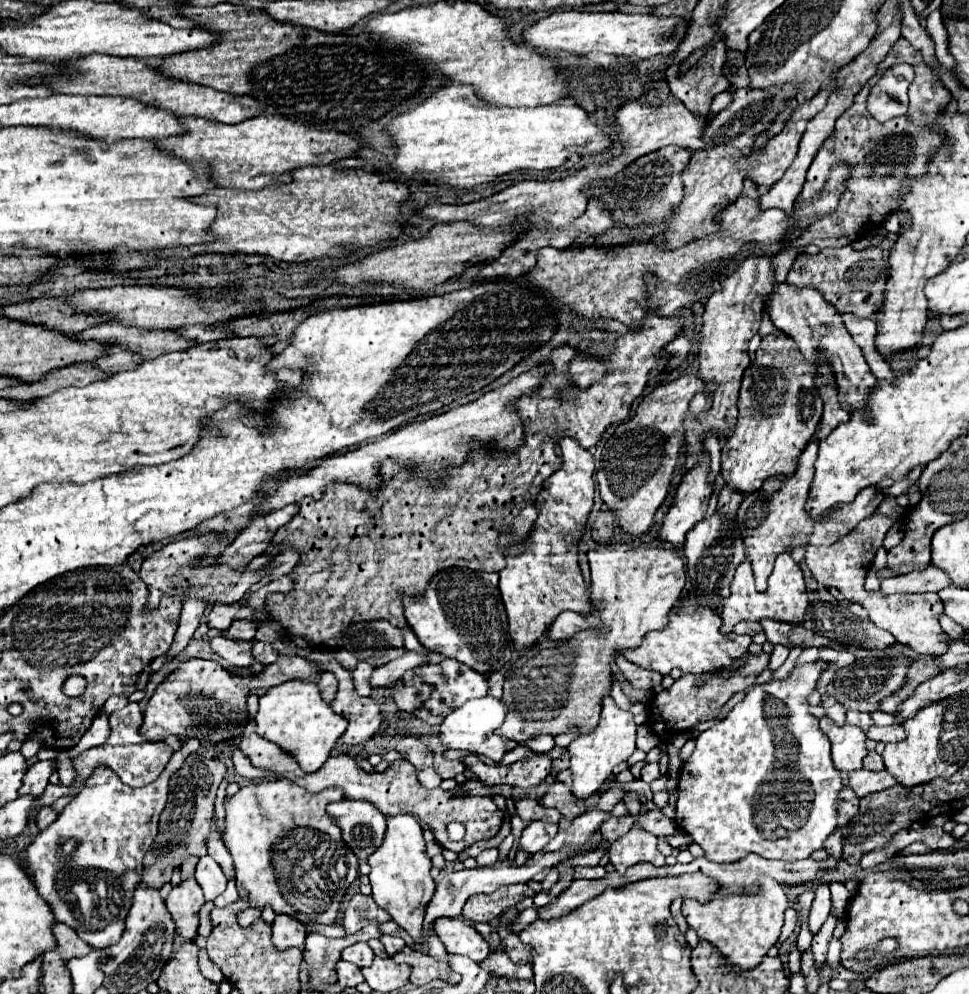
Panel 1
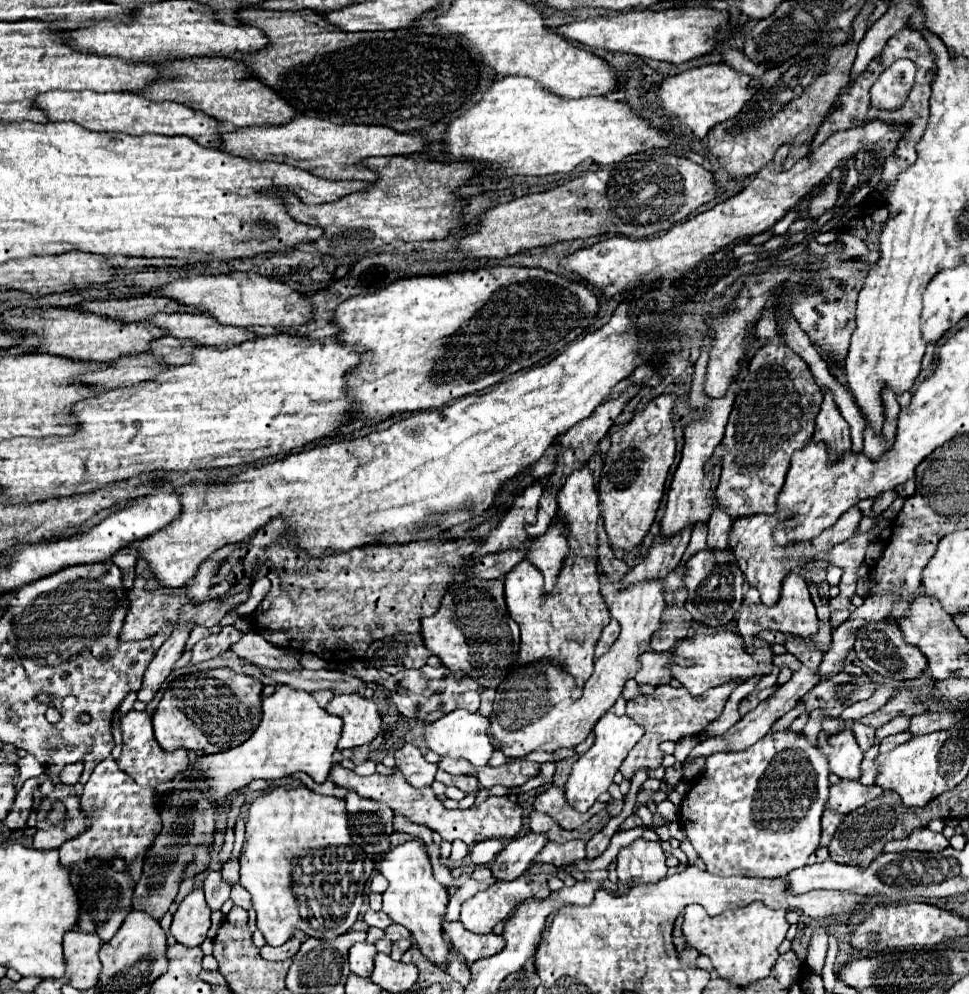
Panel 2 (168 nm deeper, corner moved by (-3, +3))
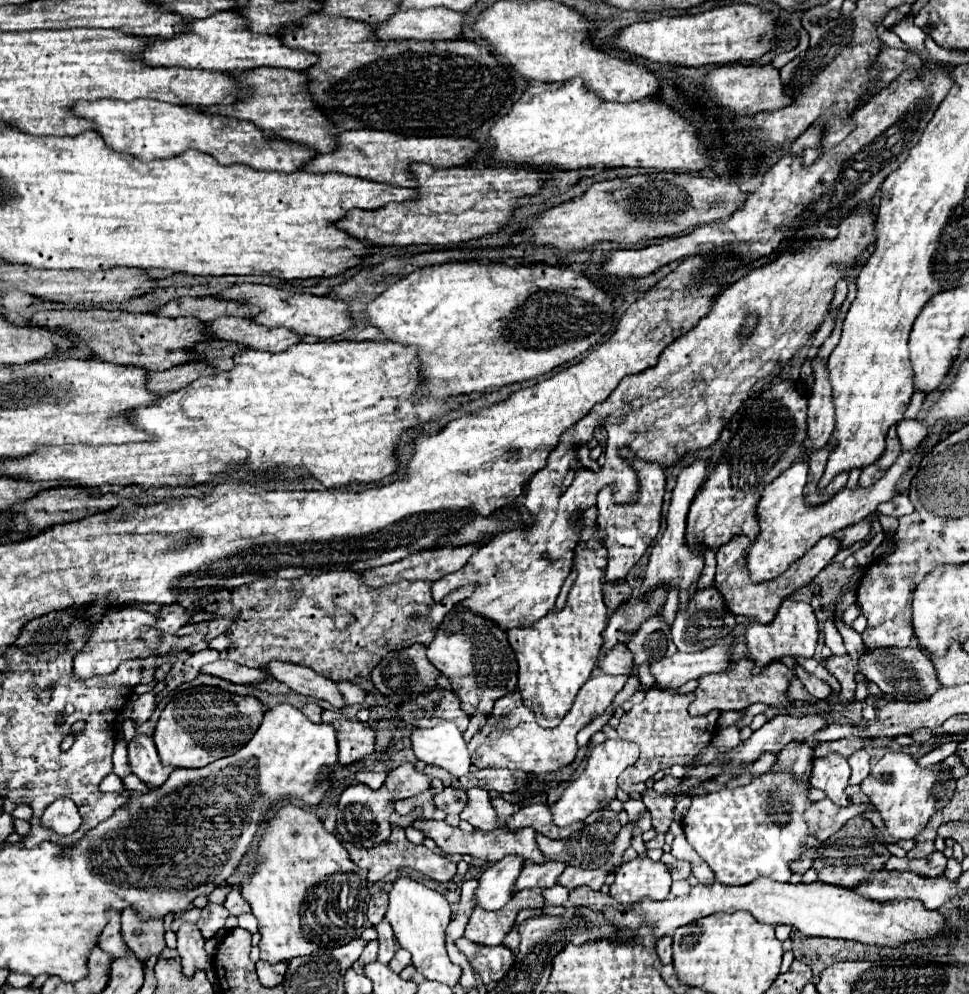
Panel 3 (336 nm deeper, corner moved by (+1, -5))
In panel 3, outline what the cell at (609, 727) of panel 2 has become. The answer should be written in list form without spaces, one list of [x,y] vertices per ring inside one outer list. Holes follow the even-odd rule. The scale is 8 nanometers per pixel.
[[[606,739],[602,745],[596,745],[590,751],[590,757],[586,761],[584,771],[578,775],[578,779],[570,781],[570,785],[564,789],[562,797],[550,807],[554,825],[566,827],[566,825],[572,825],[576,821],[586,819],[596,809],[606,809],[608,803],[612,799],[616,799],[616,779],[618,779],[618,775],[626,767],[636,763],[638,753],[640,753],[638,745],[634,741],[626,741],[626,739],[616,739],[616,741],[614,739]]]

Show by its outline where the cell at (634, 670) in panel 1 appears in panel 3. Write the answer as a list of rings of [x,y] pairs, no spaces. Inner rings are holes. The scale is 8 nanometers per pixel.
[[[724,637],[720,645],[696,651],[696,653],[674,653],[672,657],[660,659],[650,665],[650,673],[660,689],[678,689],[680,685],[698,679],[708,673],[720,673],[730,661],[730,637]]]

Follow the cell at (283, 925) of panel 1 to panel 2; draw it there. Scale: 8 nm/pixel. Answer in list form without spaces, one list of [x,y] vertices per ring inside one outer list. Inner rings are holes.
[[[298,933],[298,935],[294,935],[290,941],[286,941],[286,945],[280,945],[280,947],[264,945],[264,947],[260,949],[260,957],[266,959],[266,961],[286,961],[286,959],[290,959],[290,957],[296,955],[296,951],[298,951],[298,947],[304,943],[304,939],[306,939],[306,937],[304,937],[302,933]]]

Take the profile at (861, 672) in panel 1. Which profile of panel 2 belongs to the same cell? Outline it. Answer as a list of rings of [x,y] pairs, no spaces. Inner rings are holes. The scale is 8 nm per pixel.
[[[858,679],[856,683],[844,683],[844,685],[832,685],[830,681],[824,681],[818,687],[814,687],[806,697],[802,697],[802,703],[806,705],[806,713],[812,713],[814,709],[822,709],[824,717],[836,717],[852,703],[864,701],[870,695],[872,689],[868,687],[864,689],[864,679]],[[818,703],[826,703],[826,705],[818,705]]]

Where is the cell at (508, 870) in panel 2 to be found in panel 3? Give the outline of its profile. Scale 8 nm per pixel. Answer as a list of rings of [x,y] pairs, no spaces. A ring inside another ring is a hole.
[[[506,855],[492,863],[482,875],[476,889],[476,903],[484,909],[502,909],[512,899],[514,883],[524,867],[524,857]]]

